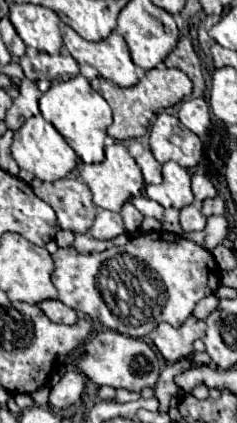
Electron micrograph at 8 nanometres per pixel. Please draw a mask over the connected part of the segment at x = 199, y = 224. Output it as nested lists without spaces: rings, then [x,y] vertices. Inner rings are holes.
[[[198,202],[186,206],[180,210],[180,226],[184,232],[194,232],[194,230],[204,230],[206,228],[206,216],[202,214],[202,208]]]

